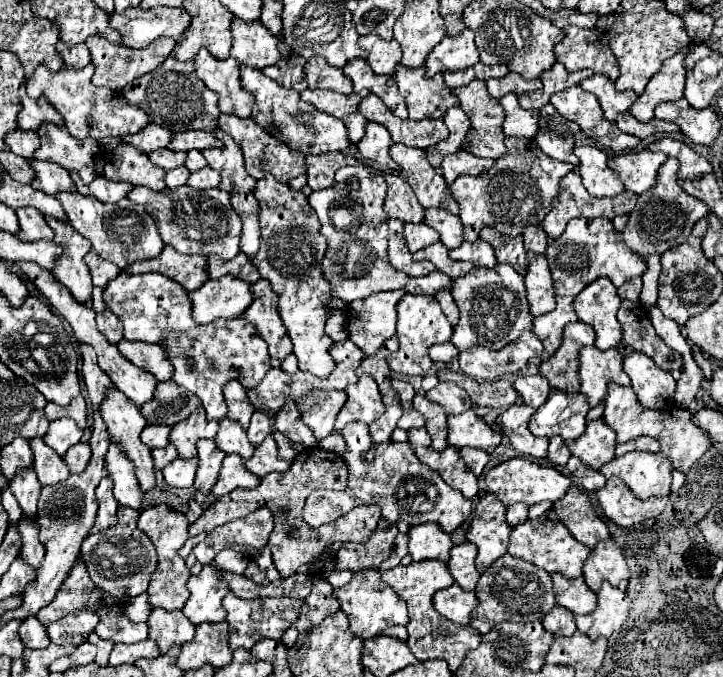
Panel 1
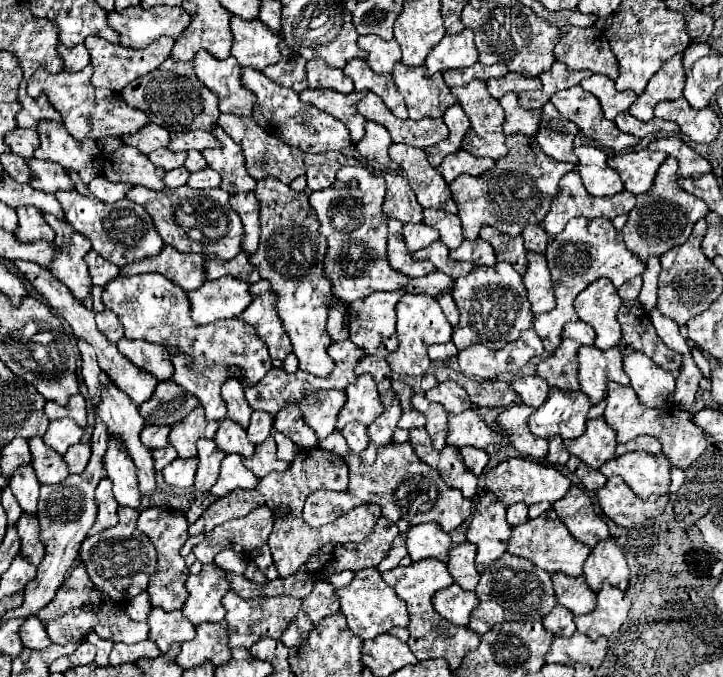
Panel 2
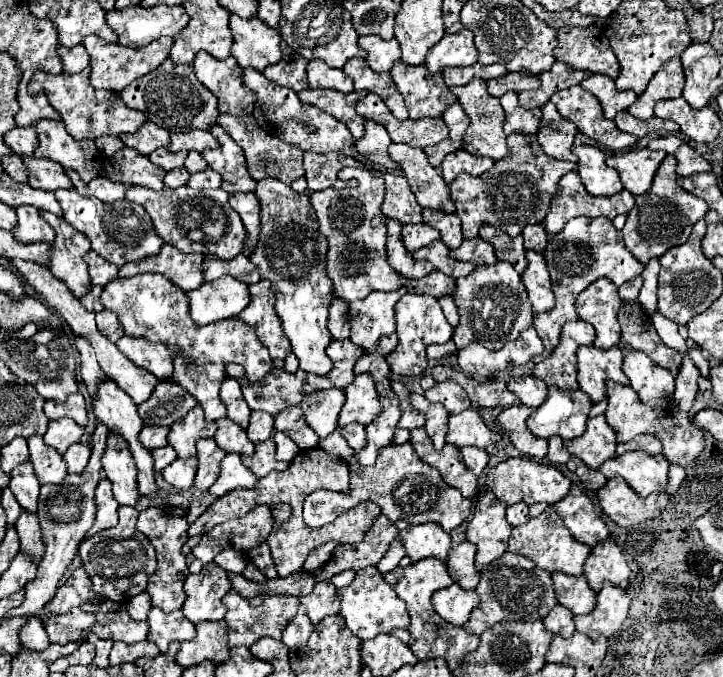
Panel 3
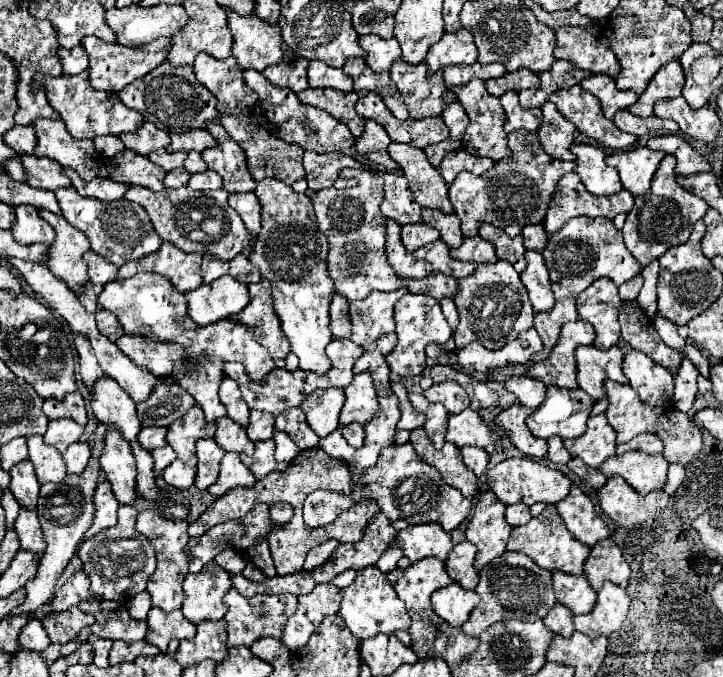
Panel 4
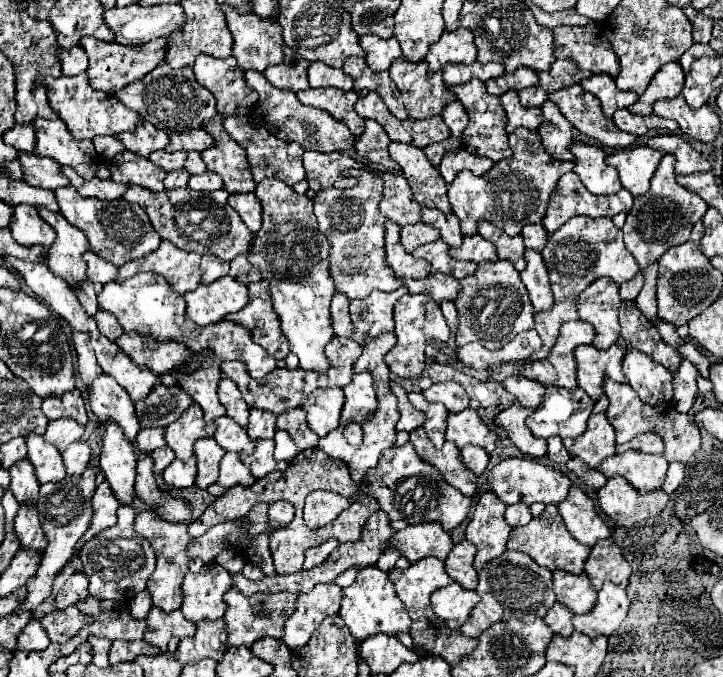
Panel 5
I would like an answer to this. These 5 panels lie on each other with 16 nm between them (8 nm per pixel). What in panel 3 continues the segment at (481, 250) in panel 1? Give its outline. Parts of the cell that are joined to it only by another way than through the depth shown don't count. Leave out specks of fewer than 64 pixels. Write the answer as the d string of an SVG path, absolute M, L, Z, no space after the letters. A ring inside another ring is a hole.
M476 236L472 240L464 240L460 248L450 250L450 256L454 260L468 260L468 262L474 262L474 264L492 264L492 262L498 260L492 244L488 244L480 236Z

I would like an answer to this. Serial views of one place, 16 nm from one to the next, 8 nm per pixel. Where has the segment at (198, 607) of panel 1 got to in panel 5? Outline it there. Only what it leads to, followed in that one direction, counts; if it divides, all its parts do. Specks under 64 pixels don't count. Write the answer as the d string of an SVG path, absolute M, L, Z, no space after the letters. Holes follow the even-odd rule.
M208 564L198 572L186 572L182 582L184 602L182 612L188 620L218 620L226 612L222 600L224 592L232 586L232 576L218 564Z

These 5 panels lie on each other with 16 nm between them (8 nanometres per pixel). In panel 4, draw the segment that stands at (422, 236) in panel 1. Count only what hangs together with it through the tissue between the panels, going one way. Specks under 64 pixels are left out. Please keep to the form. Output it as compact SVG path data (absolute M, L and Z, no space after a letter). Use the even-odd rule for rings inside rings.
M418 222L418 224L402 226L402 244L404 244L406 252L414 252L416 248L420 248L424 244L430 244L438 238L440 238L440 234L430 224Z

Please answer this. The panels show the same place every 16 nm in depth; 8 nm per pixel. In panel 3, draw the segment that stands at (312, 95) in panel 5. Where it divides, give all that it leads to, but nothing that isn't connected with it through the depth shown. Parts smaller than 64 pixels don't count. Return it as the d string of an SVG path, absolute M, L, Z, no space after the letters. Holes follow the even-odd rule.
M318 88L318 90L302 90L298 94L298 98L304 104L316 106L328 114L332 114L336 120L344 122L348 126L348 130L352 132L352 138L358 140L360 134L364 134L364 118L360 114L356 114L356 102L362 98L362 92L338 92L332 88Z

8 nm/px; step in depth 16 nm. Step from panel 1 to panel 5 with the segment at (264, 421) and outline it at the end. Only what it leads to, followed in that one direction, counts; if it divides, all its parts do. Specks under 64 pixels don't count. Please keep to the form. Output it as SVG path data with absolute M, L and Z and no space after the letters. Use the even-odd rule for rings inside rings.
M250 408L250 422L248 422L248 436L252 440L258 438L274 438L276 434L276 416L268 410Z

